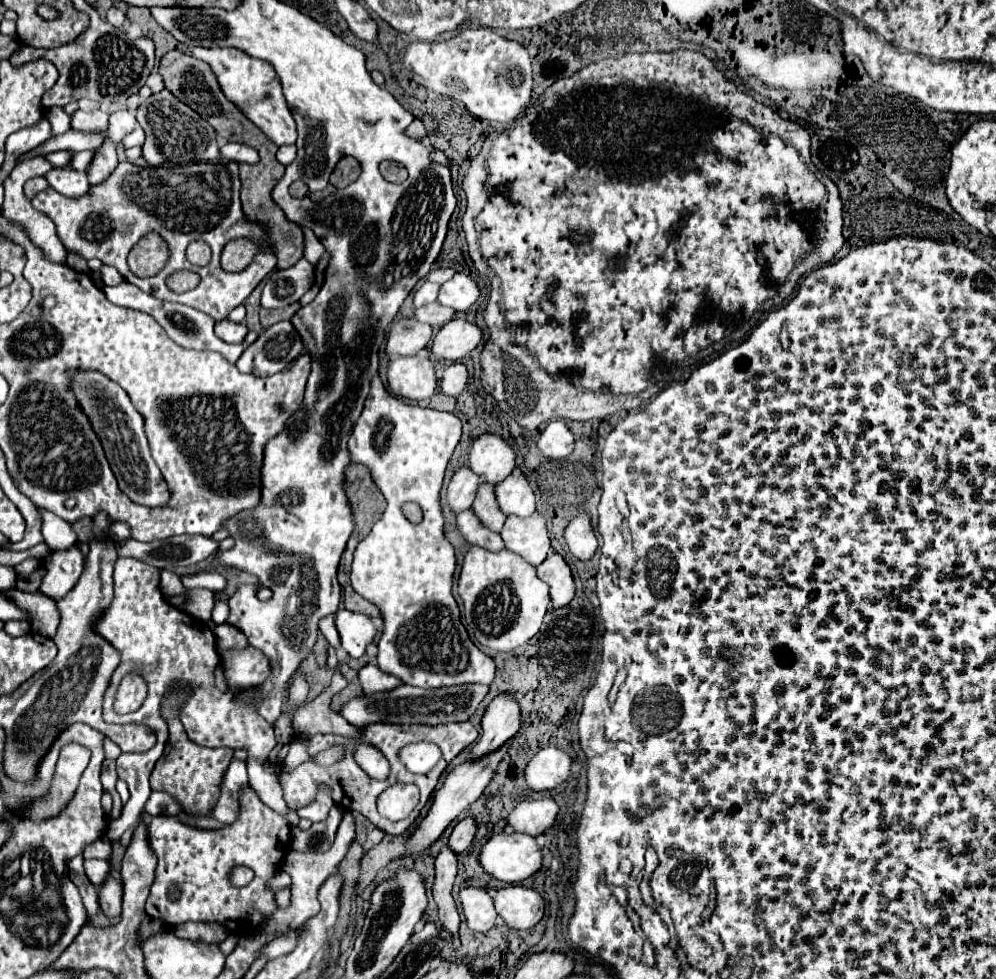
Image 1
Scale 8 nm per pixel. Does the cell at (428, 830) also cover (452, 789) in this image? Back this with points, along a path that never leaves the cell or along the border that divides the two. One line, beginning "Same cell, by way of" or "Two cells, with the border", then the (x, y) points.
Same cell, by way of (444, 810)

